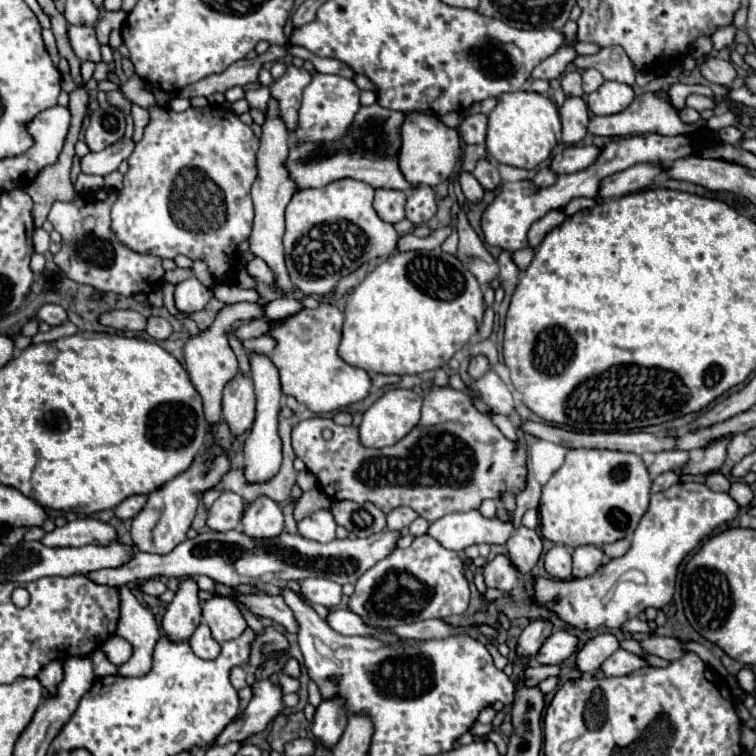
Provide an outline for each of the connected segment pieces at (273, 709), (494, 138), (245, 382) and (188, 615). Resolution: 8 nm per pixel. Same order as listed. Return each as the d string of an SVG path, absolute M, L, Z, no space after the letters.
M269 680L253 684L253 698L249 706L215 738L217 746L227 742L243 742L267 728L267 724L283 711L281 690Z
M505 92L497 98L497 106L491 110L489 118L489 130L487 130L487 154L495 158L499 164L515 166L533 170L541 162L545 162L551 156L551 150L557 146L557 132L561 130L561 120L555 104L537 92Z
M237 374L223 390L223 420L233 436L247 432L255 420L255 392L249 376Z
M183 578L175 592L175 598L169 602L167 612L161 620L165 636L179 642L191 638L191 630L201 622L201 598L195 578Z

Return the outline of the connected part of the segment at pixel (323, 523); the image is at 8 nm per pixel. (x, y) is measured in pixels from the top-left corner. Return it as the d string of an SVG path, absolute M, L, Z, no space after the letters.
M317 510L313 516L301 520L297 524L297 530L303 538L315 540L315 542L331 542L335 540L335 520L331 518L329 510Z

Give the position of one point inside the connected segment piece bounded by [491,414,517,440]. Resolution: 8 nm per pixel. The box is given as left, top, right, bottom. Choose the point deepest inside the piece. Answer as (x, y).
(503, 422)

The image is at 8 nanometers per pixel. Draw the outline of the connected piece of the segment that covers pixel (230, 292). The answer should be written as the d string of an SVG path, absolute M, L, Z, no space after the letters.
M218 284L212 289L213 296L226 304L254 302L259 294L252 289L240 289L232 284Z

